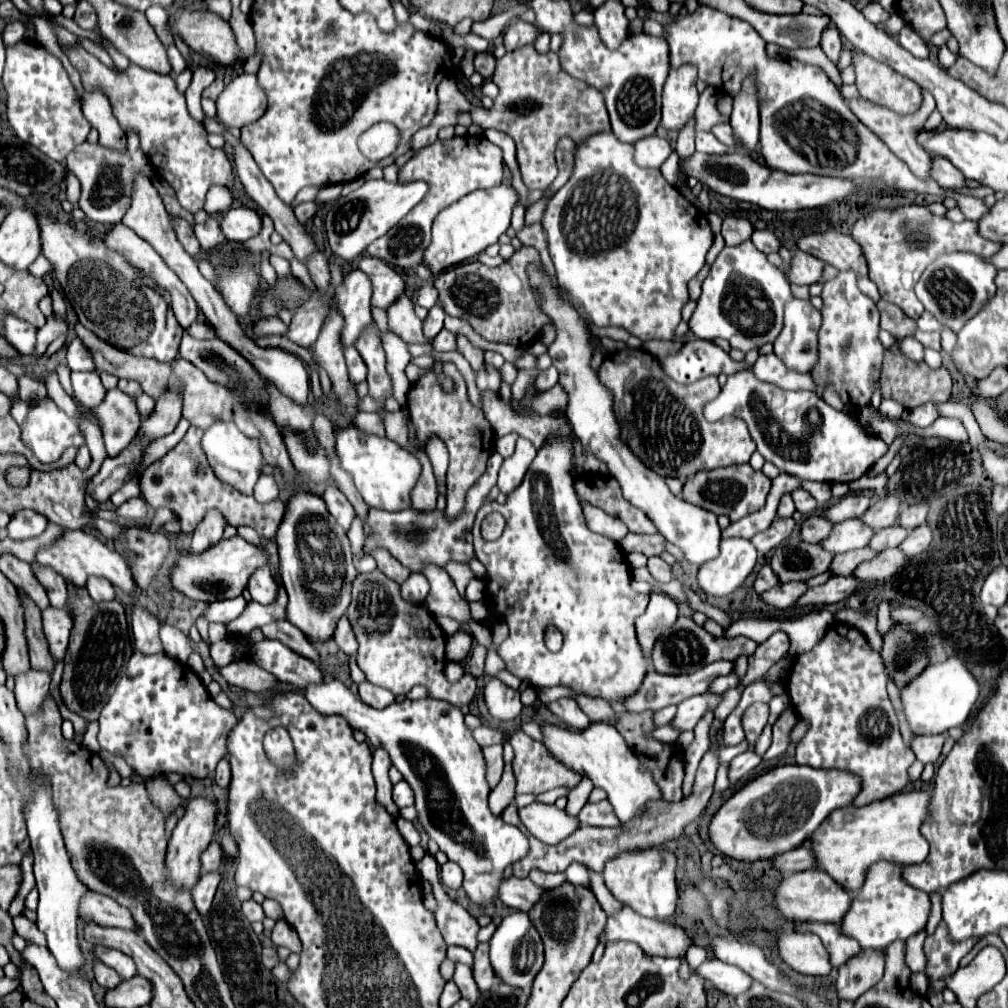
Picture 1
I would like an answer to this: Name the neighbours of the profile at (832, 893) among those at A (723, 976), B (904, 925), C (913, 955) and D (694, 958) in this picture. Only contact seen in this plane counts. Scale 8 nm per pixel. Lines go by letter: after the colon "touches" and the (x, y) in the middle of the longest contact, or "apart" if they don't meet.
A: apart
B: touches (847, 910)
C: apart
D: apart

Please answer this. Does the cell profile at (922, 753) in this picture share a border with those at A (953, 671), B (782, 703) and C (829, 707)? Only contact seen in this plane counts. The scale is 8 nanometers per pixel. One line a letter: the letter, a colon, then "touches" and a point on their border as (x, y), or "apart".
A: touches (929, 734)
B: apart
C: touches (913, 751)

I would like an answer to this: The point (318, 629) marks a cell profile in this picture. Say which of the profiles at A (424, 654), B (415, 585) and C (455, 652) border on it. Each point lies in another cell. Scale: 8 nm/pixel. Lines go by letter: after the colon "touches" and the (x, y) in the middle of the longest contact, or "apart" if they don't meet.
A: touches (351, 593)
B: apart
C: apart

